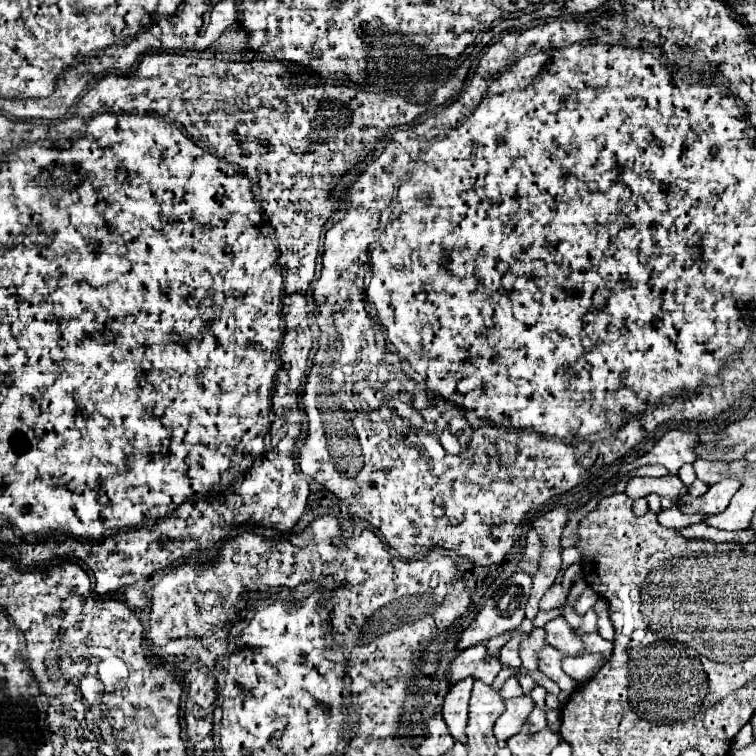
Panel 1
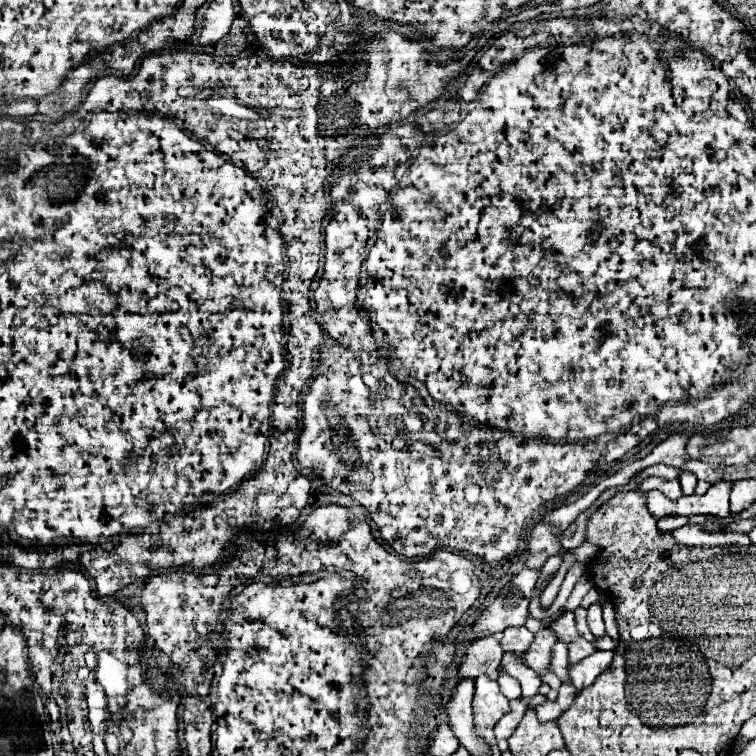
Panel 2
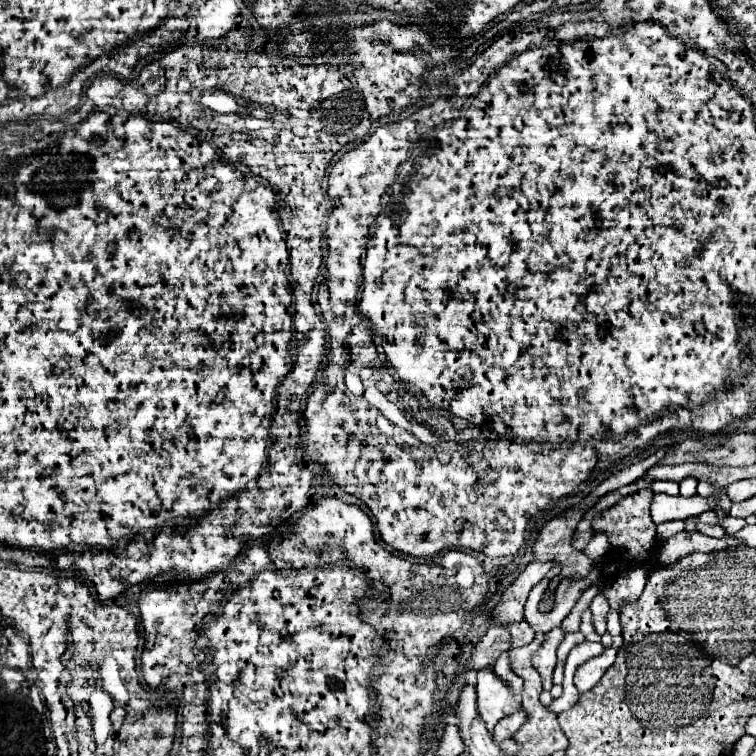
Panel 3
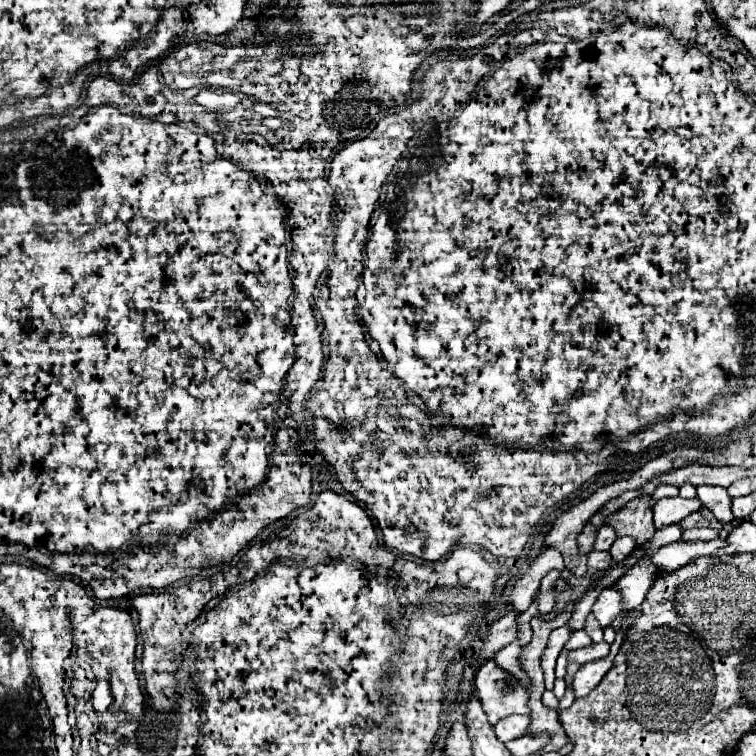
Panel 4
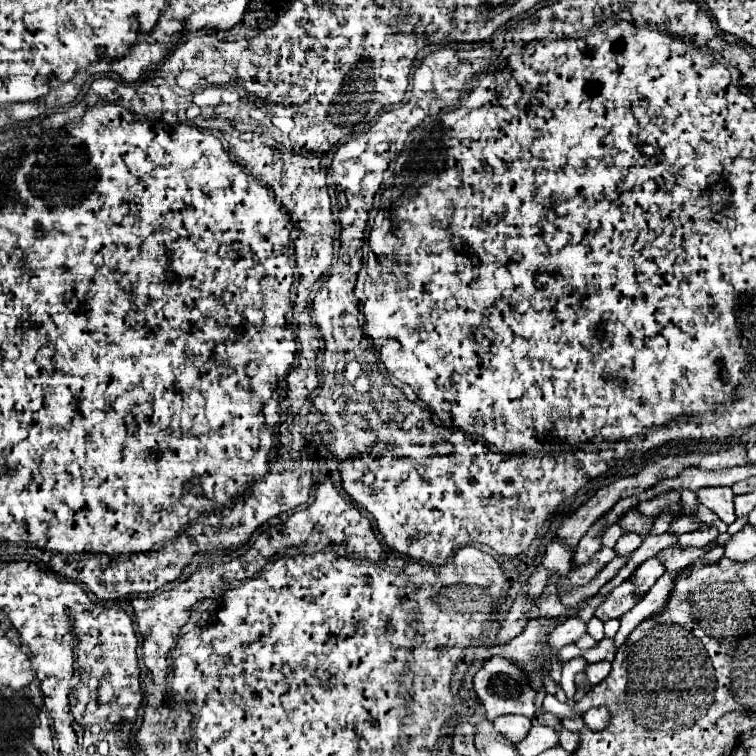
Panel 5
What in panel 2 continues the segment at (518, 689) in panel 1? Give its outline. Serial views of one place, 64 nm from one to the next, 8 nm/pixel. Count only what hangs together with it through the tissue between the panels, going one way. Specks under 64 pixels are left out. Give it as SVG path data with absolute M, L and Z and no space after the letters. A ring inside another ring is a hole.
M500 670L500 678L498 678L498 684L500 684L500 692L506 696L506 698L520 698L520 684L516 678L508 676L506 672Z

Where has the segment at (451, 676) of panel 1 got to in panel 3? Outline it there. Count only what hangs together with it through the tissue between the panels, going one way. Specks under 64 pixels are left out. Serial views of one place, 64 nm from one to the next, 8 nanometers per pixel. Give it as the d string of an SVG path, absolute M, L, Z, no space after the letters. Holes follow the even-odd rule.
M490 626L488 632L476 642L468 668L470 670L482 670L482 668L492 668L502 652L510 648L510 634L506 626Z

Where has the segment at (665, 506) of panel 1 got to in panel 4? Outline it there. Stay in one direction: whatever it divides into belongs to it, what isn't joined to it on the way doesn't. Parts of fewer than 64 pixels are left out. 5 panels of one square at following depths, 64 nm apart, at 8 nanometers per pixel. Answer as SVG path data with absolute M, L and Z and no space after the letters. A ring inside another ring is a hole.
M670 524L670 526L664 526L664 528L656 530L656 534L654 534L652 540L650 540L650 556L652 556L660 546L664 546L664 544L668 544L668 542L680 540L680 536L682 536L680 524Z

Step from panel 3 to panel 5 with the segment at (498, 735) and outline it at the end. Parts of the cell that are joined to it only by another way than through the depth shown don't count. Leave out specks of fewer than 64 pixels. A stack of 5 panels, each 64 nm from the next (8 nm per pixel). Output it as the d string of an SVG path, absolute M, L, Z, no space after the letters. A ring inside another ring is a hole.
M500 716L494 722L494 728L506 740L512 740L516 744L516 742L520 742L528 734L528 730L532 728L532 722L526 716Z

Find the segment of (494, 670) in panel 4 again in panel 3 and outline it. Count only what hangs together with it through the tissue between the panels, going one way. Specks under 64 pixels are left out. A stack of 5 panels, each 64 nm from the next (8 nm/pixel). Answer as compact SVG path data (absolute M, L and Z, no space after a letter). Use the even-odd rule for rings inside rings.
M484 668L478 672L476 694L478 694L478 700L476 700L478 714L490 732L498 720L502 720L504 716L520 708L520 700L514 698L508 692L508 688L504 688L500 678L490 668Z

